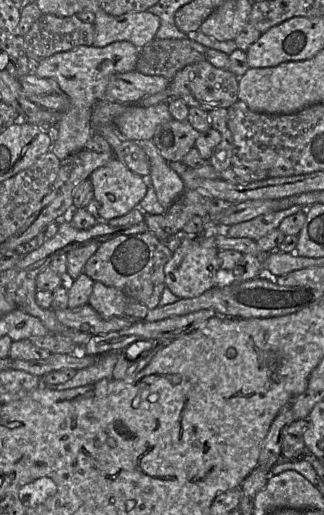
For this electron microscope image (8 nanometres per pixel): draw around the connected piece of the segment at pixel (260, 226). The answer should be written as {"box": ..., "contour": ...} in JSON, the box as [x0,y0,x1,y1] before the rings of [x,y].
{"box":[222,205,306,241],"contour":[[[294,205],[290,208],[274,211],[257,216],[249,221],[234,224],[222,230],[228,237],[232,238],[250,238],[254,241],[259,240],[274,229],[279,229],[281,222],[300,210],[306,210],[300,205]]]}

